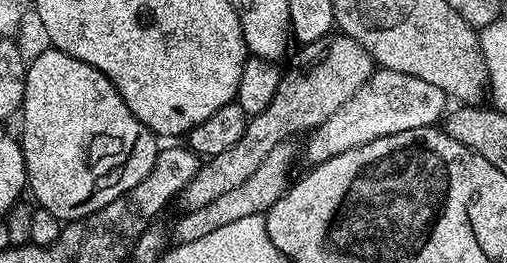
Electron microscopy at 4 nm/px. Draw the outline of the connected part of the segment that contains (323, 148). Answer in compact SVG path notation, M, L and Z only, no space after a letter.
M377 68L365 85L358 87L358 91L354 91L354 95L330 115L330 119L313 130L308 151L316 163L334 159L334 155L342 155L342 151L370 143L376 137L435 126L445 116L449 105L448 94L434 87L434 83L426 83L426 79L414 75L402 75L402 71Z

